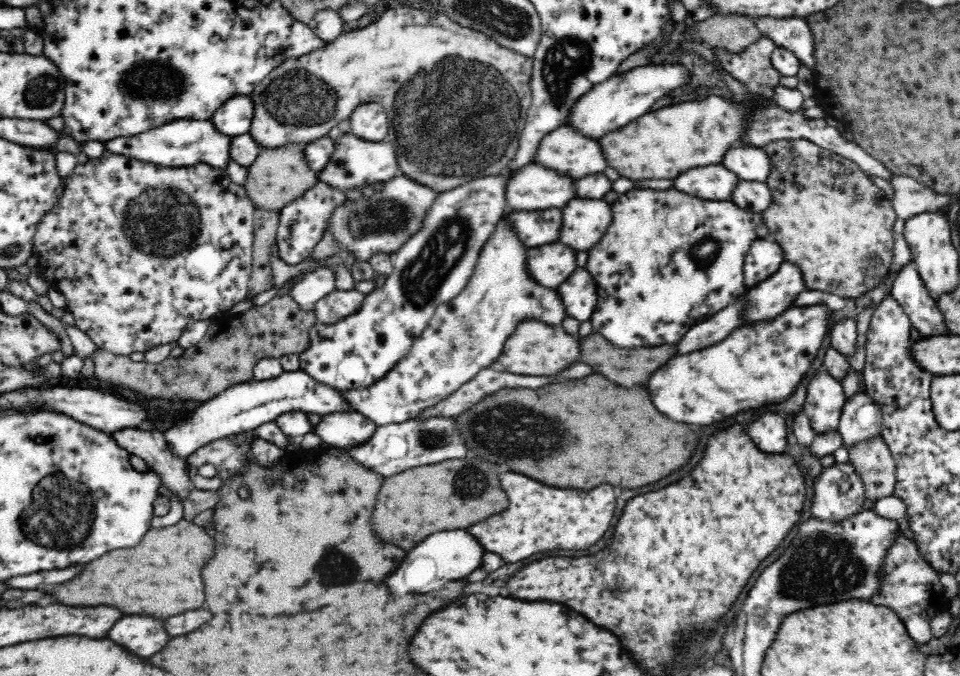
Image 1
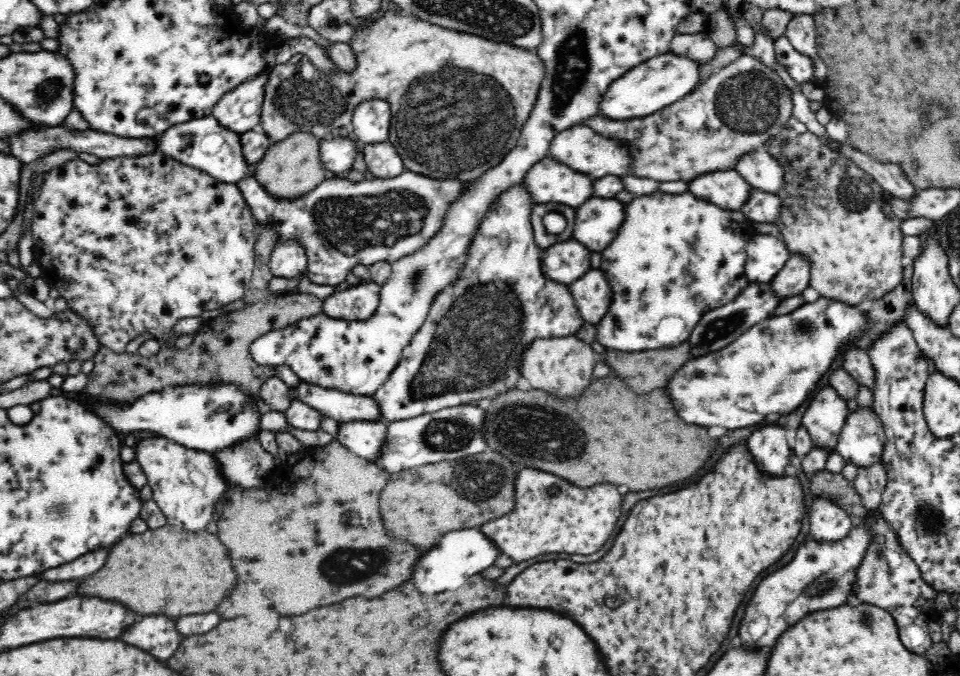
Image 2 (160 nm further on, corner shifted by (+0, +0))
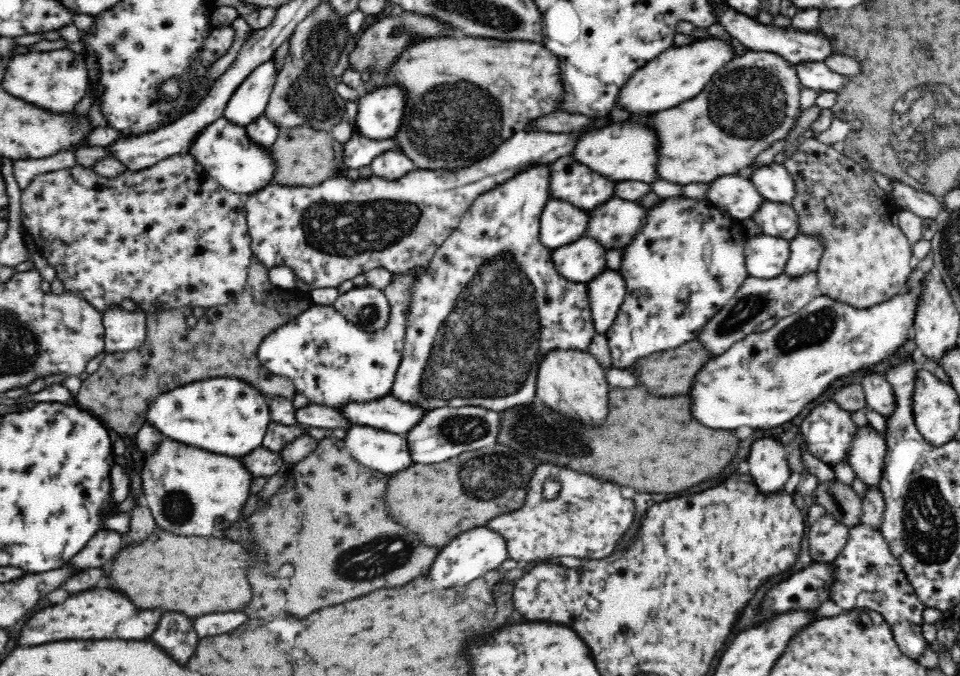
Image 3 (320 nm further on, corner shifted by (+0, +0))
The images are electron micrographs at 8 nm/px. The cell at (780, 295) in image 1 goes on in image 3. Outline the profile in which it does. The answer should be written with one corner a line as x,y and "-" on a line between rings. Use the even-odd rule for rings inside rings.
800,233
789,242
790,254
785,266
788,276
802,276
816,270
823,257
825,246
823,238
815,234

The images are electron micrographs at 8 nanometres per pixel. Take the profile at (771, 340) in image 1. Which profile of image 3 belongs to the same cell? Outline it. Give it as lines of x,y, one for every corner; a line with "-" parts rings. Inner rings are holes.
907,290
886,302
857,309
826,295
813,298
796,314
777,320
770,330
750,334
744,340
735,342
698,371
690,392
694,398
694,418
708,428
720,430
736,430
740,426
774,428
796,418
806,404
826,392
835,380
860,371
868,373
913,339
913,324
920,299
921,291
914,293

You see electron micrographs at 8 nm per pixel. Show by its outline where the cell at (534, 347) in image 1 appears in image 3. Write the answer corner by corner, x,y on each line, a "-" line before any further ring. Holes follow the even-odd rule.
556,349
542,360
537,374
536,398
566,419
584,426
602,426
609,408
609,382
605,369
590,353
576,349

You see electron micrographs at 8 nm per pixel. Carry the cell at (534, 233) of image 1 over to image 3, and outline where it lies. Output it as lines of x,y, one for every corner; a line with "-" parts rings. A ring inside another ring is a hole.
550,199
541,214
540,240
550,249
560,248
587,234
588,214
573,204

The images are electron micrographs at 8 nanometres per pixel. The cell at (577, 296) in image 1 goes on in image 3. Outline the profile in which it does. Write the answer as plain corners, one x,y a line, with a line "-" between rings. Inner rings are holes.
609,269
596,275
588,285
588,296
597,334
612,326
625,299
626,281
619,271

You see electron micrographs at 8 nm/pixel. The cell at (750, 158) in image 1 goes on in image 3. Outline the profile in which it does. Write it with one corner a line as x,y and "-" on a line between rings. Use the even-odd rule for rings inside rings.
772,162
758,167
752,175
758,193
769,202
792,205
796,198
796,186
783,164

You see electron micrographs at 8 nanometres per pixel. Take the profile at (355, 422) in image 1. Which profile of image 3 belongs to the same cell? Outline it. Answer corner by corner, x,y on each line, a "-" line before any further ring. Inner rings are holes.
354,425
343,439
348,452
362,466
391,475
407,469
412,464
405,435
392,431

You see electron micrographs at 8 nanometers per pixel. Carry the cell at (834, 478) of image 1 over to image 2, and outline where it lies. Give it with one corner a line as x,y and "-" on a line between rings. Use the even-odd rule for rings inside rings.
816,497
809,510
809,538
815,542
840,542
855,525
855,520
838,503
826,497

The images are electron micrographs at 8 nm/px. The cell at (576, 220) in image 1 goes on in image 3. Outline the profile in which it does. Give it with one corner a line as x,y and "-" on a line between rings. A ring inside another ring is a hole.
612,198
606,206
590,212
587,236
595,238
607,250
628,246
642,230
647,212
636,202

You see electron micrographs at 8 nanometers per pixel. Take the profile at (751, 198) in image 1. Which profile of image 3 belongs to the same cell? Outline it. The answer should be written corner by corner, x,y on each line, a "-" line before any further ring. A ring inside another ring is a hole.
766,201
761,206
761,209
755,214
753,220
756,224
761,226
764,235
778,237
787,240
788,242
801,233
799,229
798,215
790,205
776,204
774,202

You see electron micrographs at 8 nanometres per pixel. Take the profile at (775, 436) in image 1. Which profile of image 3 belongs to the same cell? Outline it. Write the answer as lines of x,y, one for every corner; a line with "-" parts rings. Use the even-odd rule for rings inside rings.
772,438
756,440
748,456
750,474
764,494
784,491
791,470
786,459
786,448

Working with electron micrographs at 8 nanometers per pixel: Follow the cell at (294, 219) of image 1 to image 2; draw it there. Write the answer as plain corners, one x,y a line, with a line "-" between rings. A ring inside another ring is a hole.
280,241
275,244
271,254
271,272
273,277
293,279
306,272
307,260
304,247
300,243

